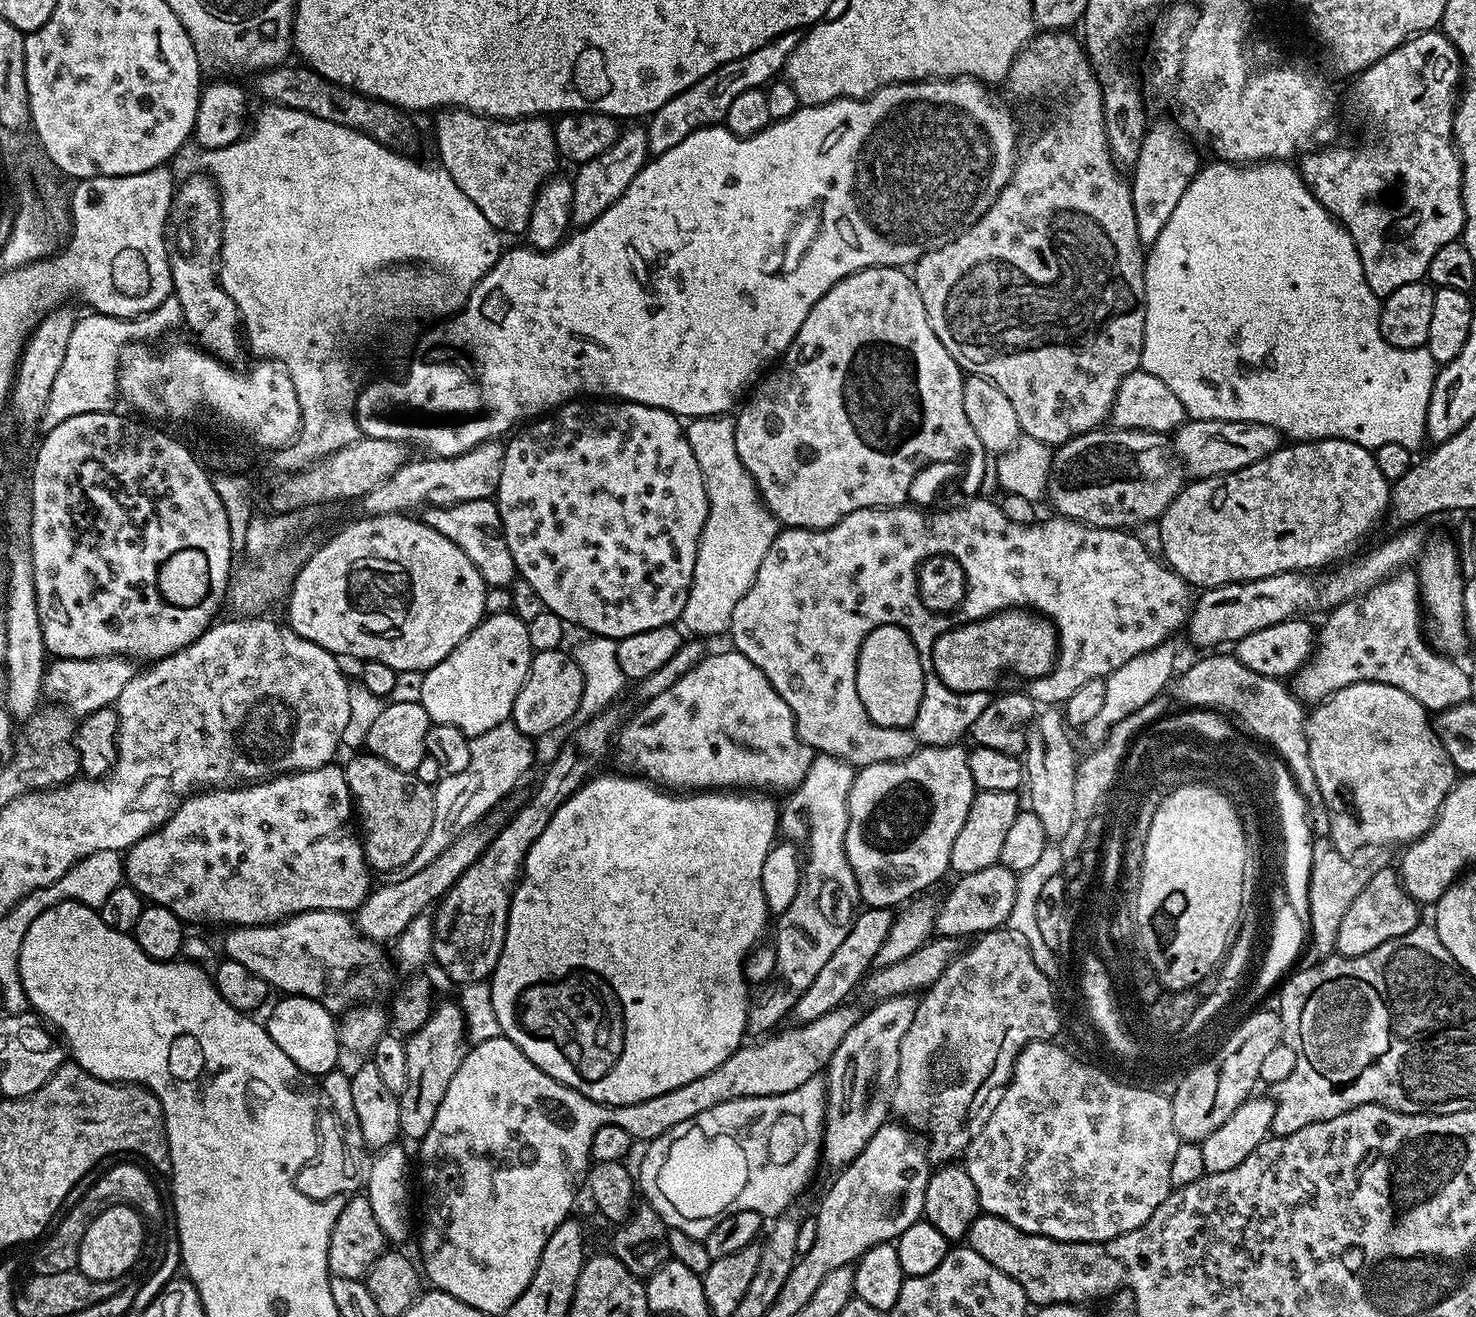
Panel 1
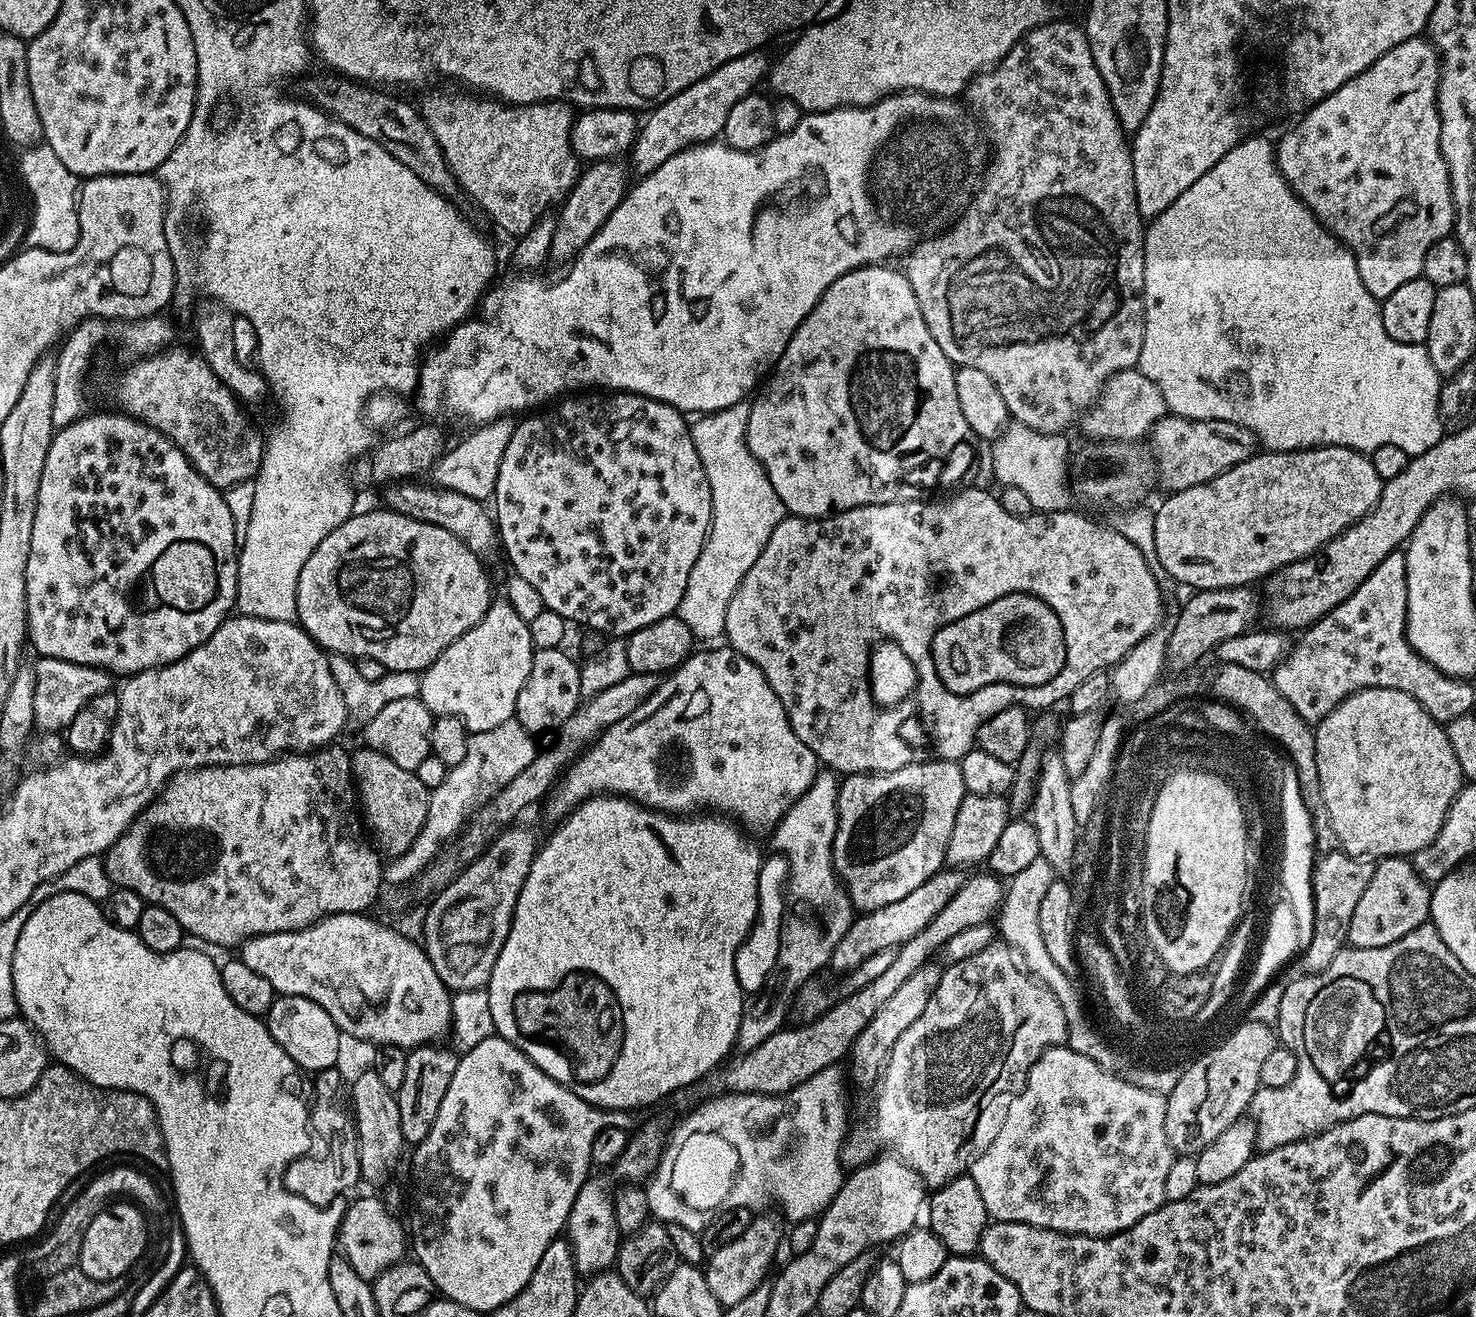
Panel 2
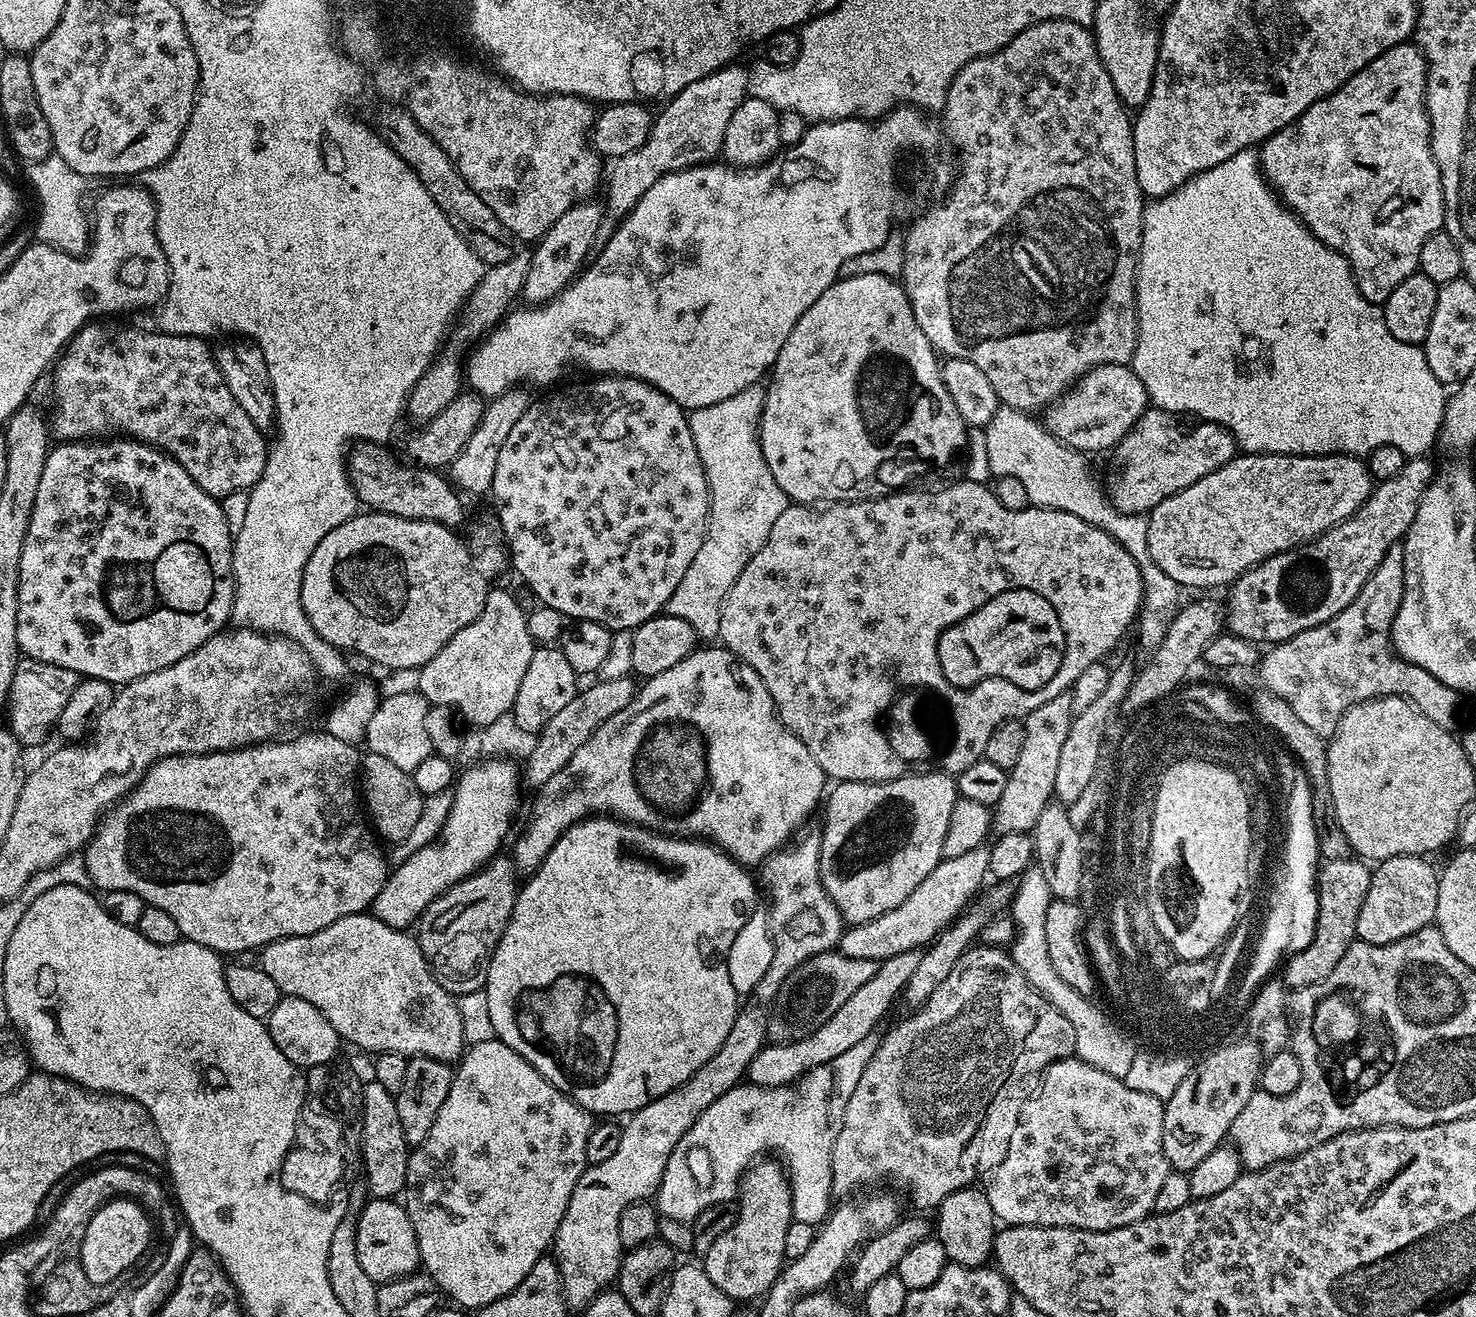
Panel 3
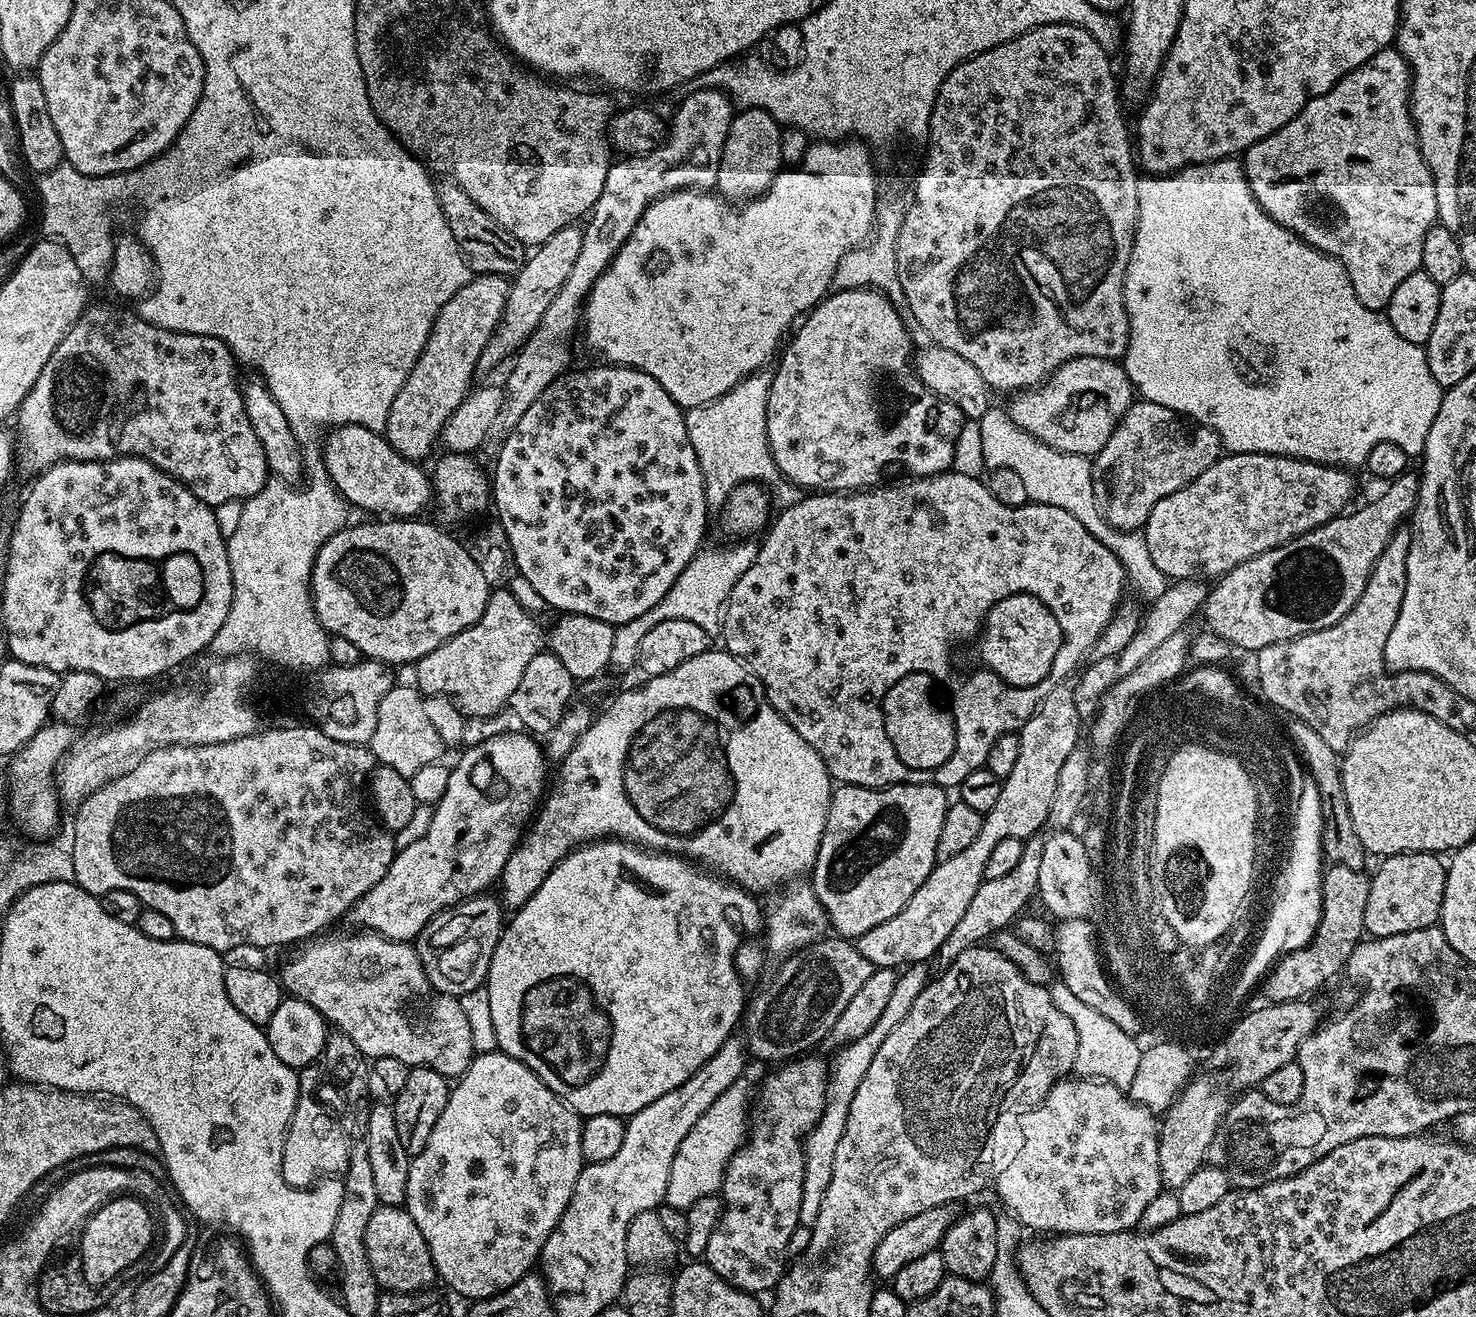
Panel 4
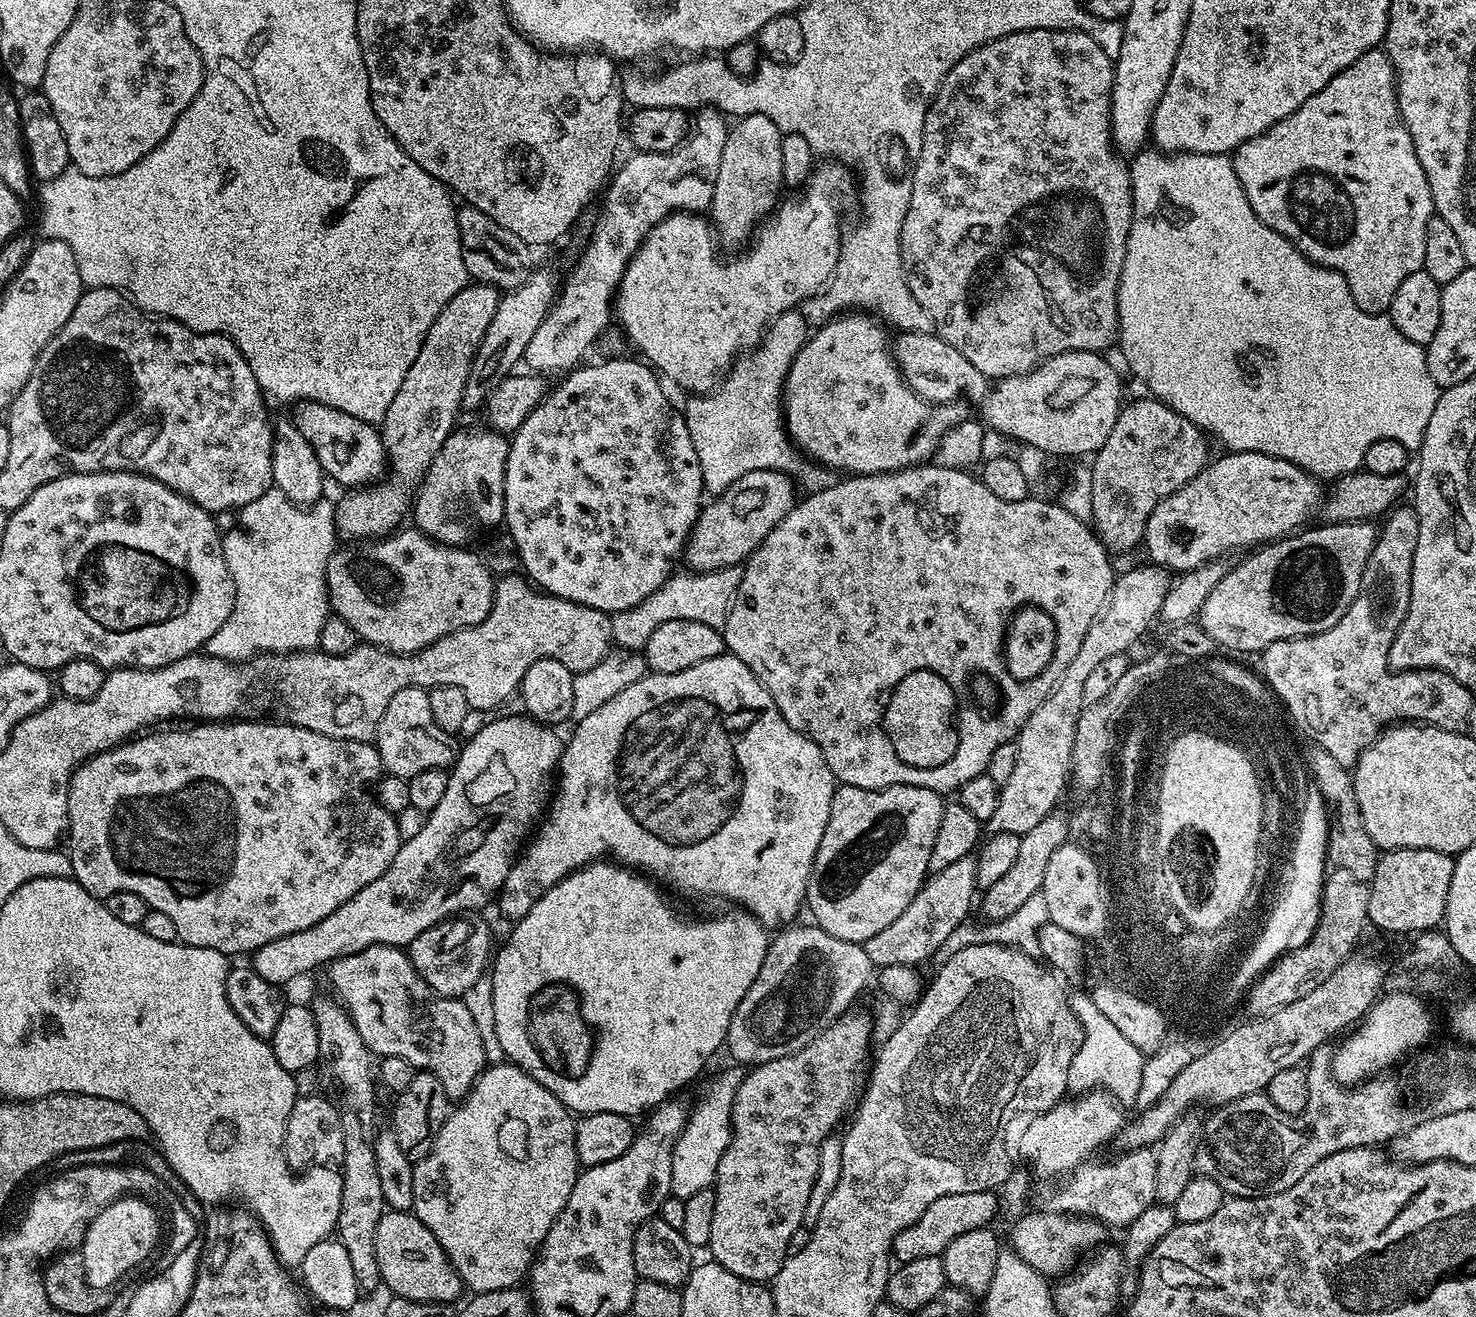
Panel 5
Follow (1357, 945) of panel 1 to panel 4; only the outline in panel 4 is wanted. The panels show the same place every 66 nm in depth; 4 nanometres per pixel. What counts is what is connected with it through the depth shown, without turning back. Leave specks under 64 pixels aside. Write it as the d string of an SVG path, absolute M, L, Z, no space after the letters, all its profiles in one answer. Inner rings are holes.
M1403 852L1385 856L1377 864L1370 876L1370 898L1366 898L1365 933L1375 938L1433 927L1442 910L1448 877L1445 861L1435 852Z

